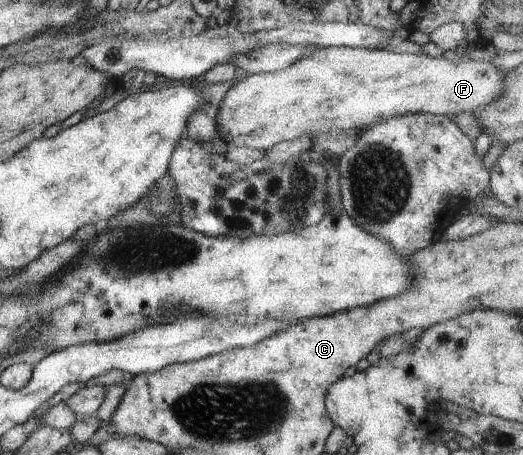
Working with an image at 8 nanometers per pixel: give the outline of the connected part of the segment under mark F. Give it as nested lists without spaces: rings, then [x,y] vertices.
[[[318,47],[280,71],[247,75],[235,81],[217,107],[217,132],[229,150],[236,146],[249,146],[268,151],[280,142],[303,134],[314,137],[347,129],[362,132],[396,116],[418,112],[448,117],[461,112],[475,113],[503,92],[506,72],[487,61],[466,59],[462,62],[451,54],[434,58],[428,54],[394,53],[382,49]]]

